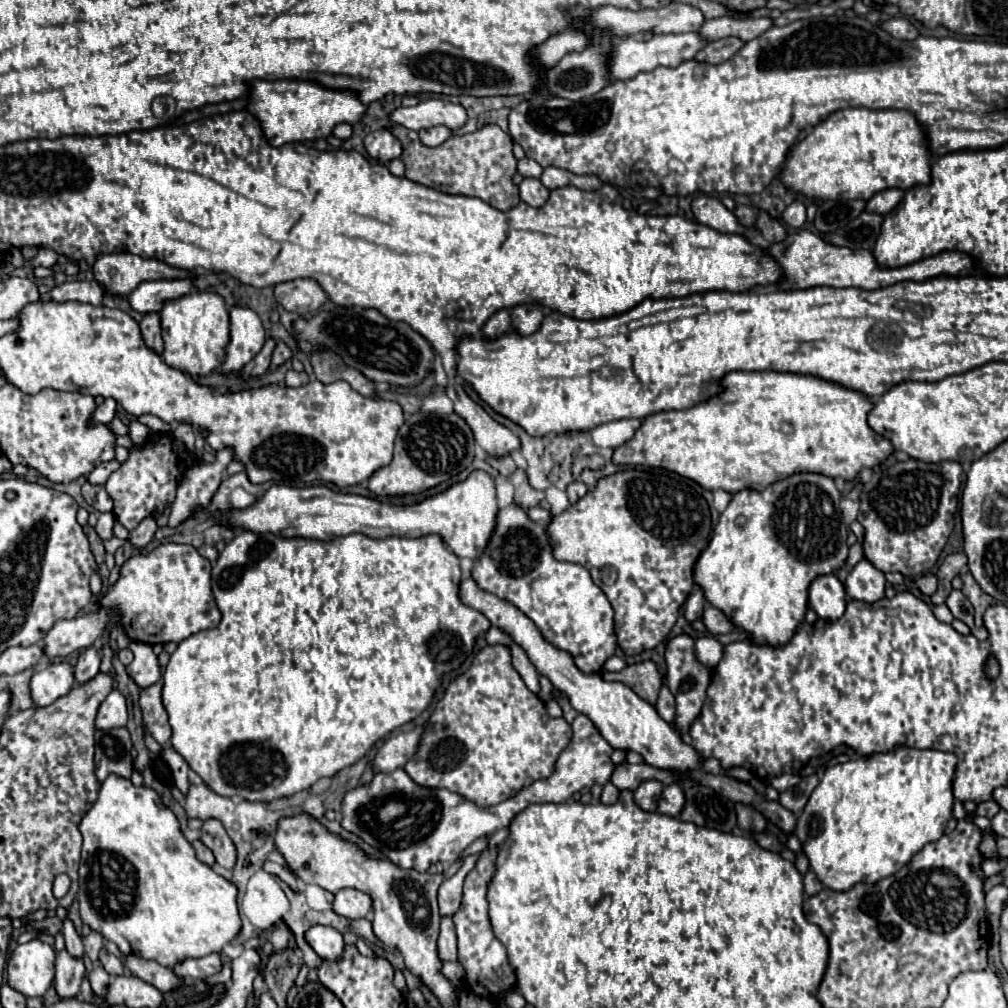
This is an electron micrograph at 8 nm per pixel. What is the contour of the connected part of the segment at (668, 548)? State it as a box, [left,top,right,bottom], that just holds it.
[547,468,711,654]

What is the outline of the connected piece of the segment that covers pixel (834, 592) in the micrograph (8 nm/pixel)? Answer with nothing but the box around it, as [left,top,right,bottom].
[809,576,845,620]

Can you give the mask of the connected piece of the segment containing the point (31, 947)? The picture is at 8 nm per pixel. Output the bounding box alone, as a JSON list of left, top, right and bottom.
[7,940,55,996]

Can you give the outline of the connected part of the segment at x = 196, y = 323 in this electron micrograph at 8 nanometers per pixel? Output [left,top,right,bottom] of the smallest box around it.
[161,292,229,376]

